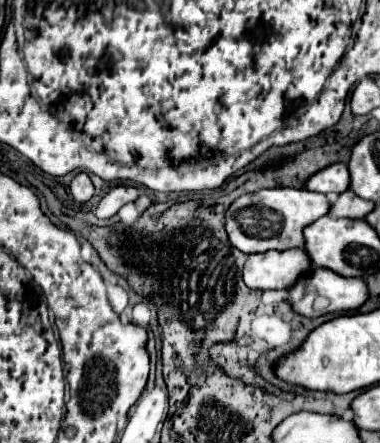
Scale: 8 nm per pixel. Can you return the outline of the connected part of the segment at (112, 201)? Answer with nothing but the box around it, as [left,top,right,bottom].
[95,185,139,219]

